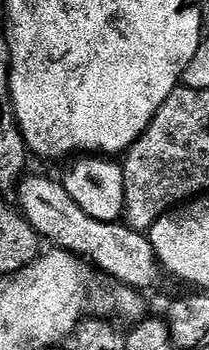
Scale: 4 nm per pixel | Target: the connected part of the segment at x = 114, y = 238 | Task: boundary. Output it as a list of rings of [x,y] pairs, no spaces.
[[[27,173],[16,191],[16,197],[20,213],[45,241],[46,238],[50,241],[51,247],[69,250],[70,253],[89,260],[99,271],[111,274],[115,283],[146,292],[158,277],[163,277],[164,271],[159,265],[156,252],[143,231],[133,230],[125,221],[92,220],[86,215],[84,208],[80,208],[80,204],[76,204],[72,196],[68,196],[65,185],[59,179],[57,182],[46,174]]]

